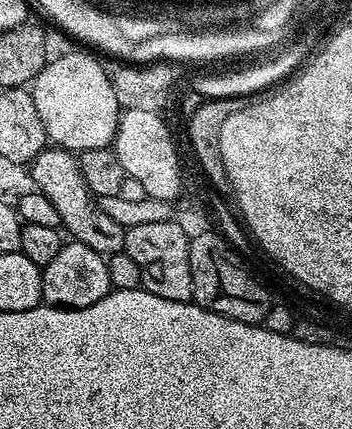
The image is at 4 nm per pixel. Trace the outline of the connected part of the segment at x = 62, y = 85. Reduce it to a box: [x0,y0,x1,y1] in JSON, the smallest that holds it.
[32,54,120,152]

